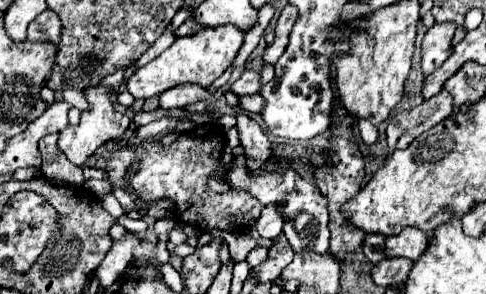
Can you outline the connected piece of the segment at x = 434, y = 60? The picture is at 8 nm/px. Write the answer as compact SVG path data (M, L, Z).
M444 22L444 24L434 24L422 40L422 74L428 78L434 70L438 70L444 60L452 52L452 40L454 36L454 24Z

